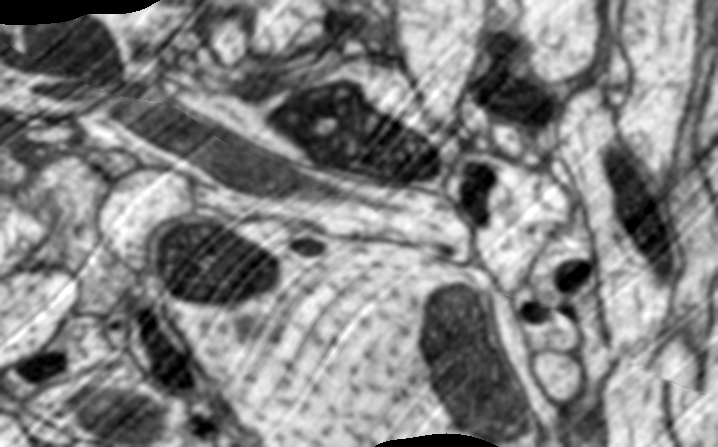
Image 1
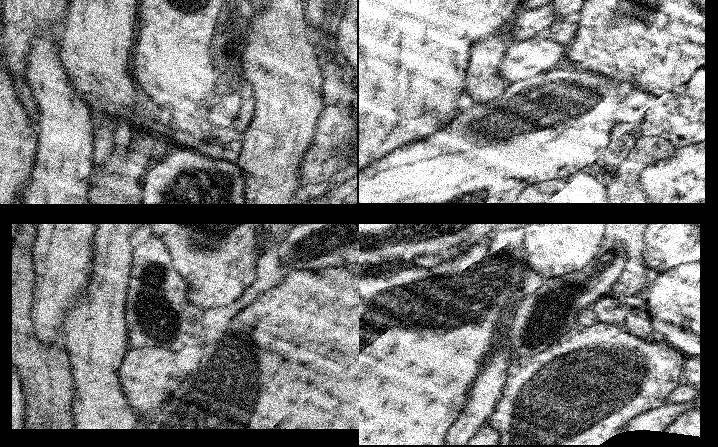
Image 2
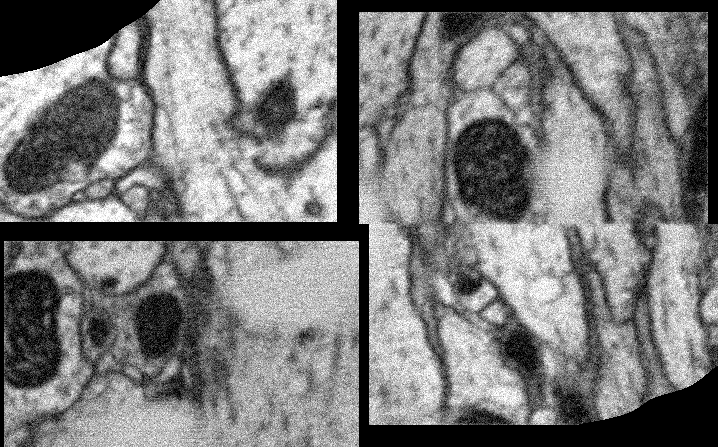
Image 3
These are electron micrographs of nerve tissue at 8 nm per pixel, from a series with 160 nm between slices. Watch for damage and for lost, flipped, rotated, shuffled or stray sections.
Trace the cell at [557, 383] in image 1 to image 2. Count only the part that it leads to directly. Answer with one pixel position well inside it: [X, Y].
[150, 376]

